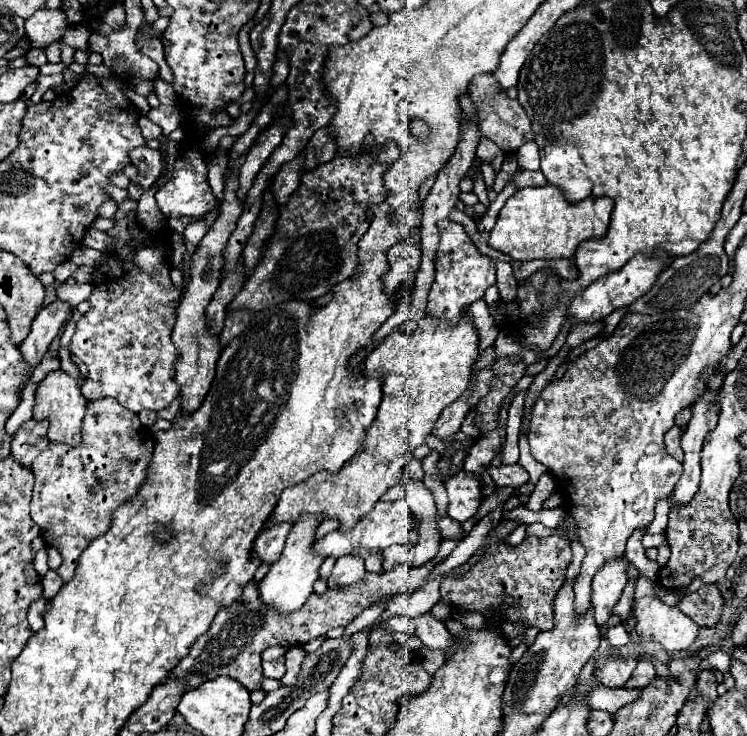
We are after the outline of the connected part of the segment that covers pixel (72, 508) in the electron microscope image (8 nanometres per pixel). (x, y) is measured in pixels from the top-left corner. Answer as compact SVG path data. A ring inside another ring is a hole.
M97 399L89 401L87 405L79 447L49 443L47 449L33 461L35 489L31 501L31 519L41 527L41 535L47 541L47 545L53 545L61 553L63 563L57 569L57 573L65 583L69 583L69 579L73 577L77 561L85 547L89 547L89 543L95 537L101 537L111 527L113 511L121 503L133 499L137 491L141 491L149 475L149 463L154 447L154 438L147 433L133 411L121 407L121 403L115 403L115 399Z

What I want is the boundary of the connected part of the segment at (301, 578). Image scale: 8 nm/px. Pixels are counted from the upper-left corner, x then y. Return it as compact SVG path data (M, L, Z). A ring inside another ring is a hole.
M305 515L297 525L293 525L291 533L287 535L281 559L269 567L269 573L259 583L261 603L267 603L281 615L299 611L305 605L305 601L309 599L309 595L313 593L313 583L319 579L319 567L323 563L323 557L319 557L311 551L315 529L319 523L321 523L319 515Z

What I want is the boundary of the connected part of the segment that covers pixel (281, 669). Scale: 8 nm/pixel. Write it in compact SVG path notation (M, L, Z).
M269 661L269 663L263 663L263 673L271 679L283 679L285 675L285 665L279 663L279 661Z

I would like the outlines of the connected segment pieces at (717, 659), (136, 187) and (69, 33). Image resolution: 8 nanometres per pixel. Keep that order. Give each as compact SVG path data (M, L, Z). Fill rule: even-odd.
M717 651L710 654L707 658L702 660L699 672L703 671L706 667L716 668L717 666L723 666L724 673L725 671L730 670L730 662L731 656L722 651Z
M137 147L131 151L131 161L139 169L139 177L129 183L129 197L139 199L161 175L163 171L163 157L159 151L149 149L149 147Z
M83 25L79 27L69 27L63 35L63 43L73 47L73 49L81 49L81 51L87 51L89 49L89 37L91 37L91 31Z

